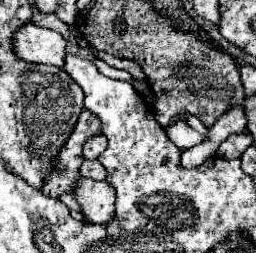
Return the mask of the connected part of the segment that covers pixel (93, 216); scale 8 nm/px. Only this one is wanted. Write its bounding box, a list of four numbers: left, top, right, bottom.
[71,177,115,223]

